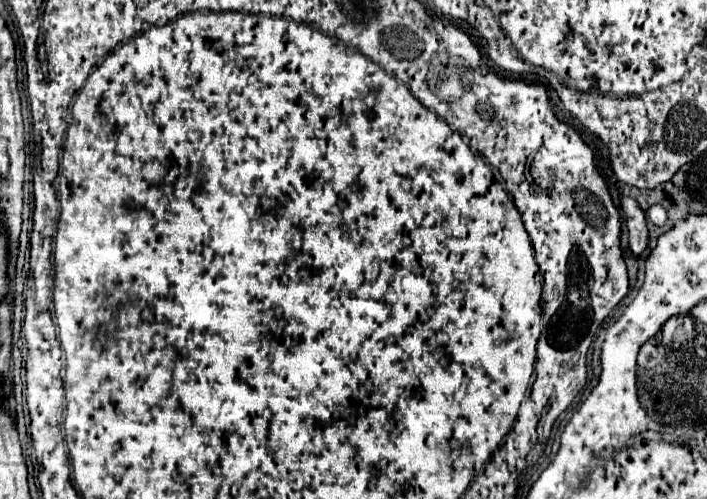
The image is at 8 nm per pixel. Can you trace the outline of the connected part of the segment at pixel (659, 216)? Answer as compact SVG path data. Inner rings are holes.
M653 205L649 211L647 211L647 219L657 225L657 227L663 227L667 223L667 211L661 207L661 205Z

